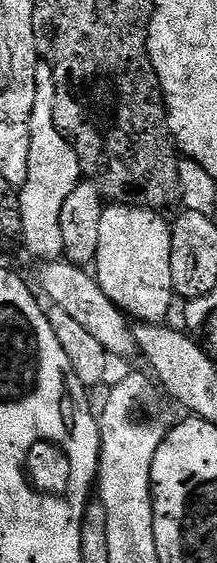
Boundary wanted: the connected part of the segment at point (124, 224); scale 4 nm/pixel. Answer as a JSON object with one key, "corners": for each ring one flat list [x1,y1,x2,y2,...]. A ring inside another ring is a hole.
{"corners":[[110,204,103,223,99,223,99,251,95,262,99,287,122,313,146,325,162,324,175,302,171,279,173,231,170,222,161,217,164,216,155,209]]}

